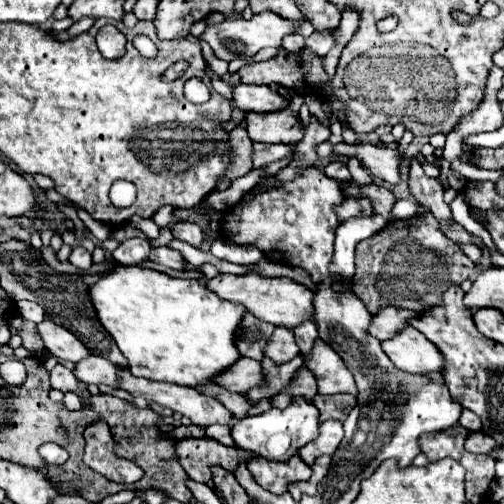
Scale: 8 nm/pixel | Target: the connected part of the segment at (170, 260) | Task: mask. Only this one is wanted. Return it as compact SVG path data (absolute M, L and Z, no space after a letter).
M158 247L158 249L152 249L152 253L150 253L150 261L160 263L160 265L170 267L170 269L178 269L178 271L182 271L182 269L186 267L184 257L182 257L178 251L168 249L168 247Z

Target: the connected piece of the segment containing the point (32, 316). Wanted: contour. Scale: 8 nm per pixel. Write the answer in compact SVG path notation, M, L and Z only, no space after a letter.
M18 301L16 305L18 305L18 313L20 313L24 319L32 321L32 323L42 323L42 321L46 319L46 313L44 313L44 309L42 309L38 303Z

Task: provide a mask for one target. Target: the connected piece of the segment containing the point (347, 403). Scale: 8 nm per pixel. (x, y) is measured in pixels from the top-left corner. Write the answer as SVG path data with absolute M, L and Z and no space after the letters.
M316 395L314 405L320 411L320 421L334 419L344 423L348 413L356 405L356 397L354 395Z

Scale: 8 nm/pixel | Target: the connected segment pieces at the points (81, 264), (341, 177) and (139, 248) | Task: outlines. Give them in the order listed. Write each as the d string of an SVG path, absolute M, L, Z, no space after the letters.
M76 245L76 247L72 249L68 261L70 261L74 267L82 269L82 271L86 271L86 269L92 267L92 255L90 255L82 245Z
M332 161L332 163L328 163L328 167L324 169L324 173L326 173L330 179L336 179L336 181L340 181L340 183L346 183L346 181L352 179L352 175L350 175L350 171L348 171L348 165L342 163L342 161Z
M128 239L116 247L112 253L112 259L118 261L120 265L136 265L148 259L150 245L144 239Z

